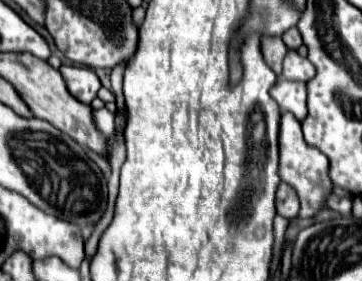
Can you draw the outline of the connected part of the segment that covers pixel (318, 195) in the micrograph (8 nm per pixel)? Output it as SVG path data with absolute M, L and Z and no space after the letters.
M281 112L281 122L279 122L279 176L283 182L293 186L297 196L299 196L299 202L301 202L299 218L315 216L323 208L323 202L327 200L327 196L331 194L333 182L329 180L327 168L329 168L327 158L317 148L313 148L305 142L303 132L301 132L301 124L295 120L295 116L291 112Z

